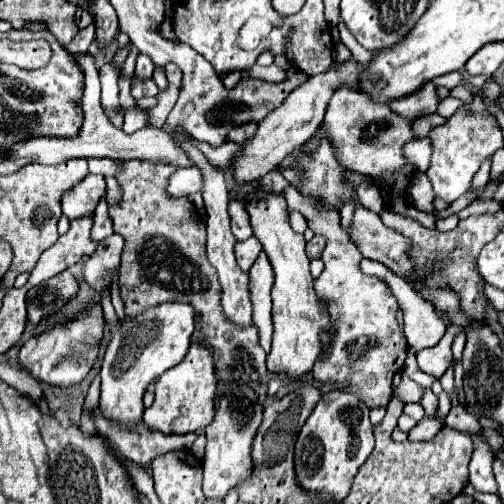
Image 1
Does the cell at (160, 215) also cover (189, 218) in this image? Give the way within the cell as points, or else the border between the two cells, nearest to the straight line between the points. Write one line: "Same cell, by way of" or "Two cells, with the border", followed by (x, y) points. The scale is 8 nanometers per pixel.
Same cell, by way of (175, 211)

